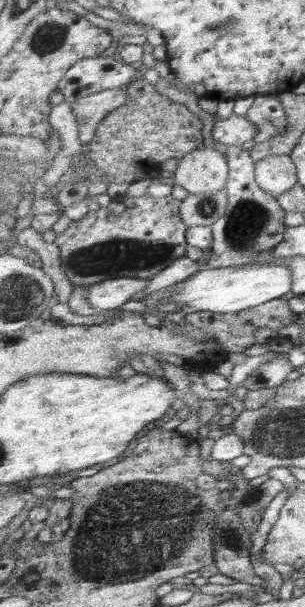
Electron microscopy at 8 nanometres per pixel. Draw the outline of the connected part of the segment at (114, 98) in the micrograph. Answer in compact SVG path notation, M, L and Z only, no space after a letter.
M127 87L111 89L75 101L73 113L79 121L79 133L82 143L87 146L95 136L97 127L111 111L122 107L129 98Z

